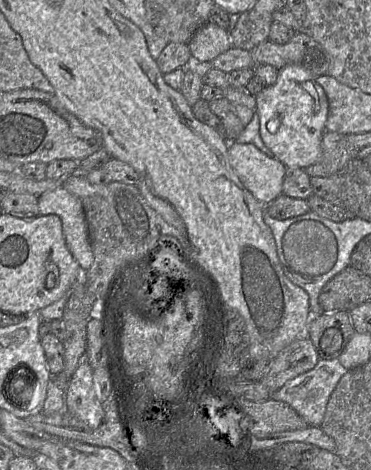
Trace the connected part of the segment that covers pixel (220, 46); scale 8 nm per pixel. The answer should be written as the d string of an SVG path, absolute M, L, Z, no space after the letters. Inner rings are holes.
M207 22L188 43L192 61L212 62L232 46L229 31Z

